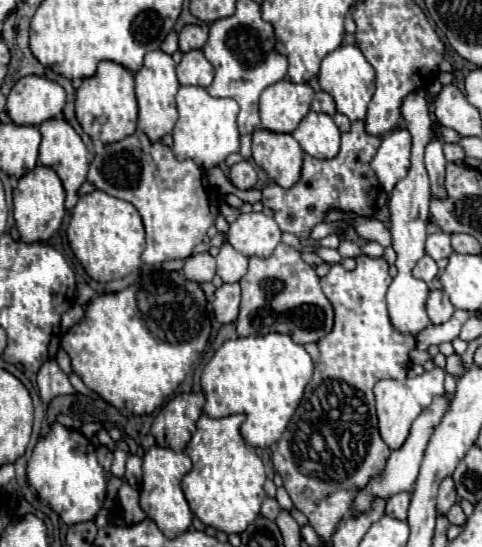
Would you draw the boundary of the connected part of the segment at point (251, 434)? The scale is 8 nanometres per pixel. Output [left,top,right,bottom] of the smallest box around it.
[201,332,311,448]

